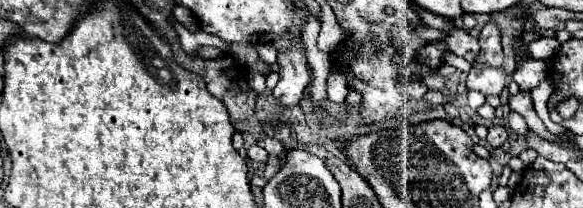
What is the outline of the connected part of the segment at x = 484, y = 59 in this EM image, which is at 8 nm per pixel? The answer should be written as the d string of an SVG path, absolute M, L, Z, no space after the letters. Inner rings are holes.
M489 21L479 35L481 43L481 55L477 61L481 63L491 63L493 67L503 65L503 49L501 49L501 29L495 21Z

